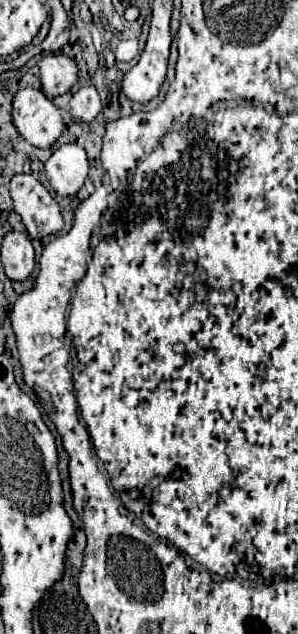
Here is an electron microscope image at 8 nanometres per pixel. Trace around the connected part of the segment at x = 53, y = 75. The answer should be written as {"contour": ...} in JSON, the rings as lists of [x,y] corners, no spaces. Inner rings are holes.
{"contour":[[[45,55],[39,61],[41,89],[47,97],[59,97],[77,83],[75,61],[65,55]]]}

